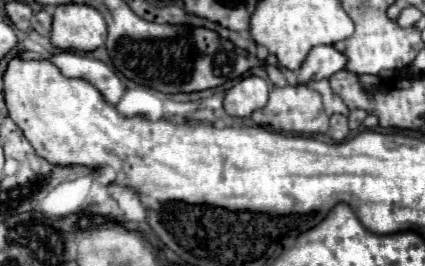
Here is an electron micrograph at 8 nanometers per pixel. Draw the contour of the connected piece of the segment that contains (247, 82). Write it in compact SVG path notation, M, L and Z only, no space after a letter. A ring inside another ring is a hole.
M246 76L236 82L224 96L224 110L228 116L246 118L268 102L268 82L256 76Z

